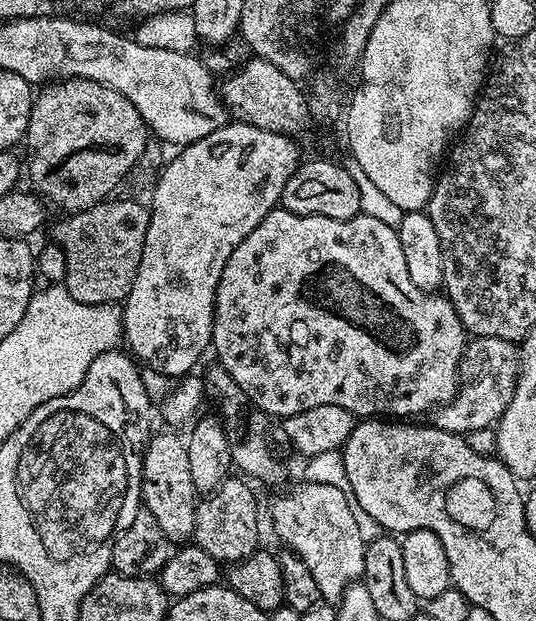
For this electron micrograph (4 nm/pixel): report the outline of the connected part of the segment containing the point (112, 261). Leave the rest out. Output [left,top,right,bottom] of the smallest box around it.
[53,198,150,304]

